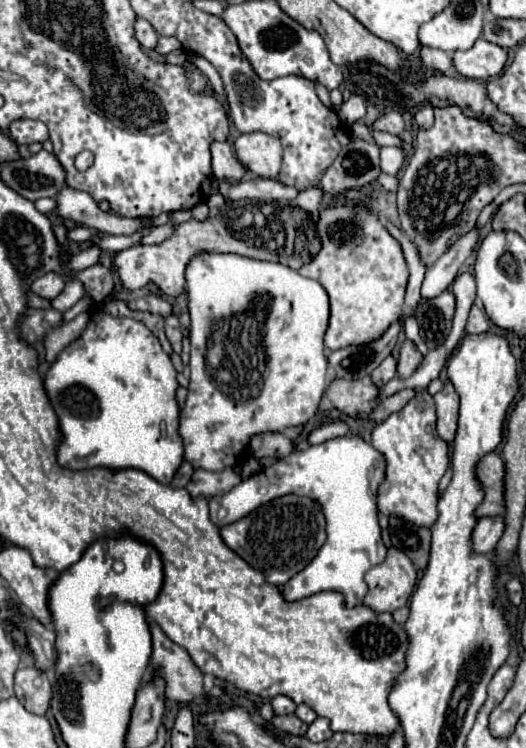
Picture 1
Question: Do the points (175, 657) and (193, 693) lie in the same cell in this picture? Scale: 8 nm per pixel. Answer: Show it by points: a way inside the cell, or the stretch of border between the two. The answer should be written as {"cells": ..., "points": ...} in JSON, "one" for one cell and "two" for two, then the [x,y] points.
{"cells":"one","points":[[189,679]]}

